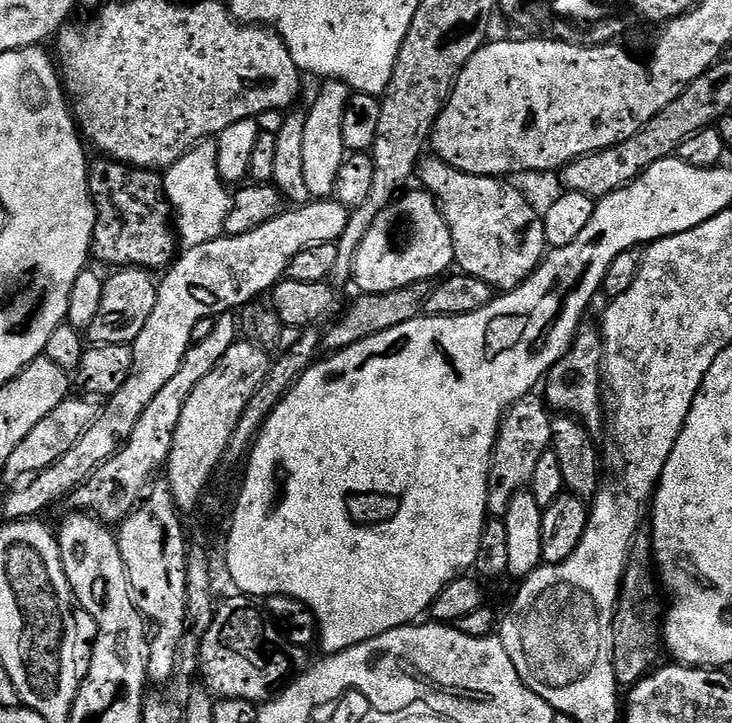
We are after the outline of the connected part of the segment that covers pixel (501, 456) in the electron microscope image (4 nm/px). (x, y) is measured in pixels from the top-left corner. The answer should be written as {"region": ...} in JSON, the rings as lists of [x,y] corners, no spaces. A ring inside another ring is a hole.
{"region":[[[529,394],[512,405],[500,421],[500,432],[492,451],[490,474],[488,475],[488,515],[502,518],[510,510],[510,502],[519,492],[525,491],[534,478],[534,470],[542,454],[552,447],[553,413],[539,395]]]}

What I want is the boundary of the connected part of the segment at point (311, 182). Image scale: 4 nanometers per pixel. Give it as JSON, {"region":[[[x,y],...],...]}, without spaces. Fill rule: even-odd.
{"region":[[[340,80],[325,81],[305,116],[305,138],[303,171],[308,194],[313,199],[329,199],[335,193],[338,170],[342,166],[348,151],[342,142],[342,119],[351,89]]]}

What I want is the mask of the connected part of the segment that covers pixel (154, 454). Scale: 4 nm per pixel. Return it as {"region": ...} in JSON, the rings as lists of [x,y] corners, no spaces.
{"region":[[[225,314],[215,319],[214,330],[202,342],[193,344],[188,349],[170,382],[166,382],[166,386],[162,386],[162,391],[152,399],[150,406],[146,406],[142,418],[138,418],[138,426],[134,426],[134,434],[130,434],[122,450],[118,450],[114,458],[98,466],[98,470],[94,470],[94,474],[90,474],[90,478],[82,482],[82,486],[74,489],[70,497],[70,504],[76,507],[73,509],[91,514],[109,526],[116,526],[144,499],[157,475],[155,472],[159,468],[161,471],[168,463],[172,435],[174,430],[178,430],[178,418],[182,418],[182,406],[186,398],[190,398],[194,386],[198,386],[198,382],[202,382],[202,378],[206,378],[206,374],[210,374],[210,370],[214,370],[218,362],[222,362],[226,350],[238,343],[237,317]]]}

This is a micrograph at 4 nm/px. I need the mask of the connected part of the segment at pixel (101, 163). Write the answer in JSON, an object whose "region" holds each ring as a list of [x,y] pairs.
{"region":[[[107,158],[97,161],[88,169],[88,189],[92,204],[96,207],[92,256],[109,264],[112,270],[167,269],[178,255],[178,237],[166,203],[161,173],[147,168],[132,168],[129,164],[117,164]]]}

